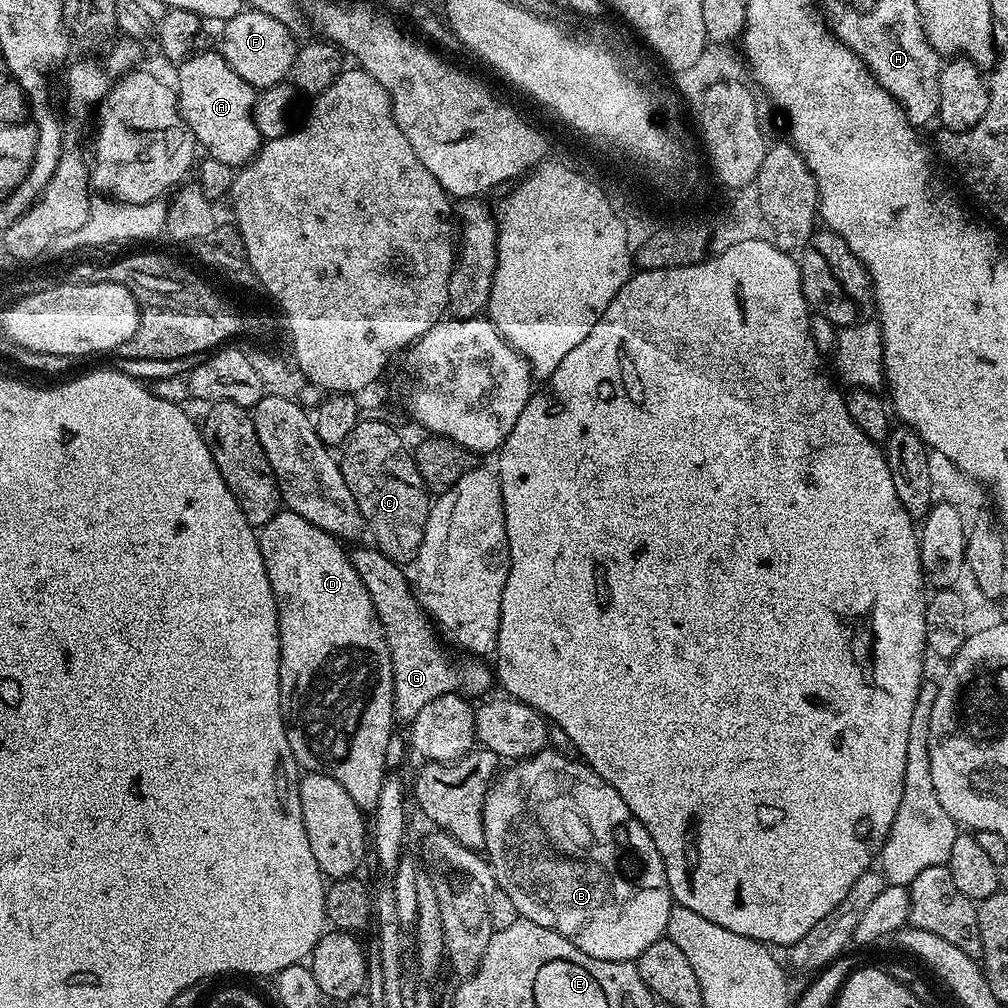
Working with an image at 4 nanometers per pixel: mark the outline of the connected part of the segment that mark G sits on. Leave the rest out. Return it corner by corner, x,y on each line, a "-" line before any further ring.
376,546
351,549
352,565
358,570
358,578
366,586
366,594
374,602
376,617
384,628
384,637
390,650
390,662
394,670
394,716
397,721
410,722
422,710
422,706
435,704
441,698
459,694
465,698
483,697
491,684
494,672
483,659
464,658
461,664
452,661
442,641
436,637
437,629
420,603
417,593
404,577
405,569
380,552

